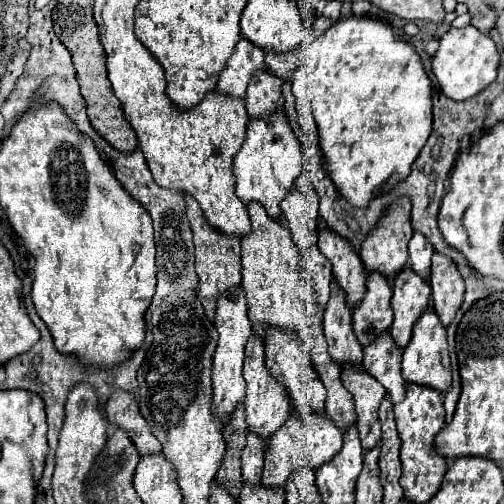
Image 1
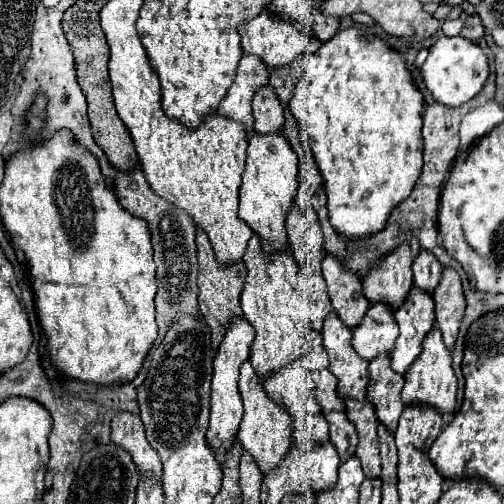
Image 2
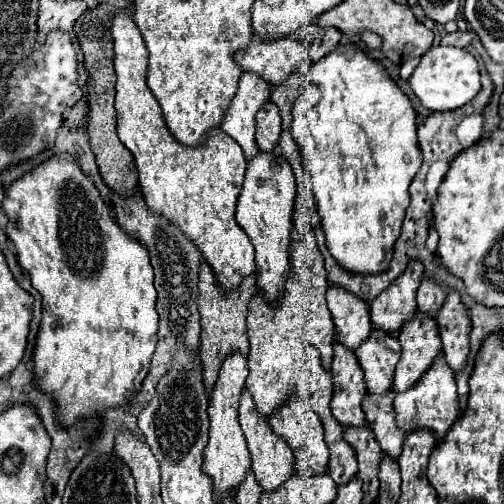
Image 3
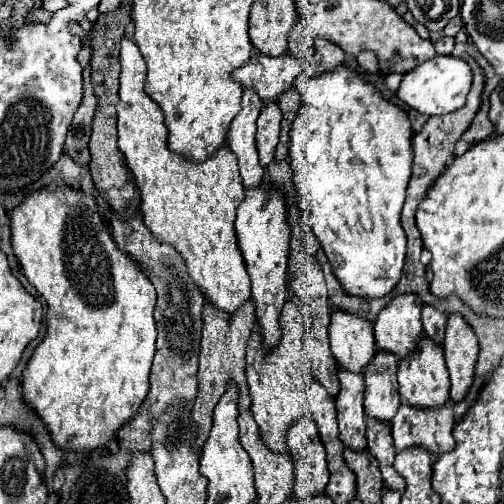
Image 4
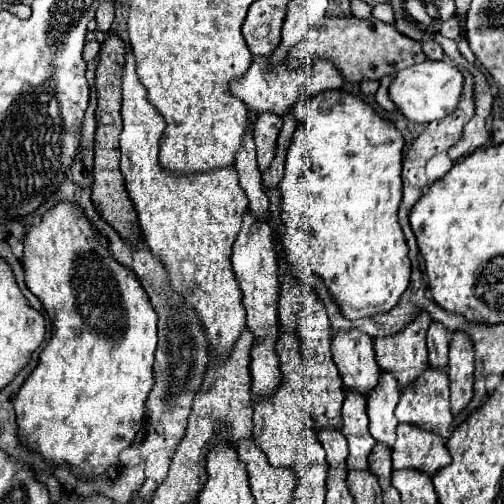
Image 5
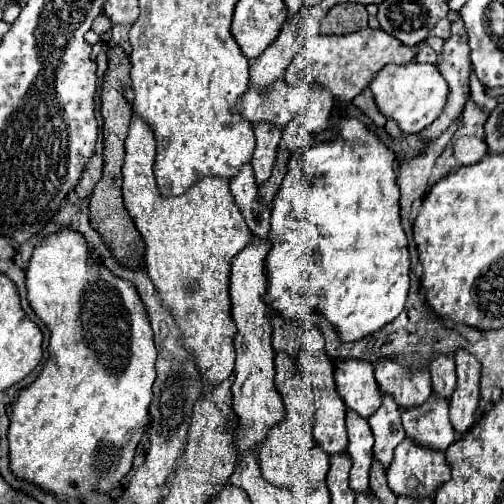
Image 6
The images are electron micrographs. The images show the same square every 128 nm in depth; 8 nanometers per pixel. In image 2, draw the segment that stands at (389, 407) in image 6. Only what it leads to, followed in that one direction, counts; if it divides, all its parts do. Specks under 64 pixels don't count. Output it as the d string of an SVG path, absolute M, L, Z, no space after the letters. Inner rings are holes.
M372 304L362 324L352 332L352 346L364 360L372 362L380 352L392 354L396 344L398 324L386 304Z

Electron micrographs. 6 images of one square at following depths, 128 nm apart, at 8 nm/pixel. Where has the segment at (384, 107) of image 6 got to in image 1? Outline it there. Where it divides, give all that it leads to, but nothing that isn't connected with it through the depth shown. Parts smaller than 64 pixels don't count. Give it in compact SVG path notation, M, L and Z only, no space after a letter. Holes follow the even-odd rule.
M466 26L466 28L450 28L442 38L440 38L440 46L432 56L432 72L440 84L440 92L452 100L468 100L472 96L476 96L478 92L482 92L488 84L492 84L496 80L496 68L498 68L500 56L496 50L496 44L492 42L492 38L484 32L478 32L474 26Z

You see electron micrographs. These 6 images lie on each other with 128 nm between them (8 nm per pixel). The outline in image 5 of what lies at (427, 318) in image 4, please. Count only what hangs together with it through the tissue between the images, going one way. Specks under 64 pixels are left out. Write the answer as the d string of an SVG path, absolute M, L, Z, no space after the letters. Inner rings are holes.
M432 322L430 330L428 330L428 352L430 352L430 366L438 368L438 370L446 370L448 368L448 344L450 344L450 332L438 324Z

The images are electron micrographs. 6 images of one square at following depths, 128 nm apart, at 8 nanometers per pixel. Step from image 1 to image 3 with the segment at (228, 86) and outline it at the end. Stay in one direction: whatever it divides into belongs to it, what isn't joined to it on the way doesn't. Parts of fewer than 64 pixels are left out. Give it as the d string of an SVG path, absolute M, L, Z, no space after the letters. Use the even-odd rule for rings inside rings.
M242 74L238 92L232 98L230 108L220 126L230 138L234 138L240 144L246 160L252 160L252 156L260 152L254 140L254 124L256 124L256 112L266 104L268 98L270 98L270 86L264 84L260 76Z

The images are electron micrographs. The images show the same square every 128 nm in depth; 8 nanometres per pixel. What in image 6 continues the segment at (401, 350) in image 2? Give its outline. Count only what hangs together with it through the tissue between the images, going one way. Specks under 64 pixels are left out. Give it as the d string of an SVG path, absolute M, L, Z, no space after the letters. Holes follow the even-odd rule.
M432 396L422 406L402 412L402 424L406 436L422 448L444 452L450 444L456 442L456 432L448 420L446 400Z

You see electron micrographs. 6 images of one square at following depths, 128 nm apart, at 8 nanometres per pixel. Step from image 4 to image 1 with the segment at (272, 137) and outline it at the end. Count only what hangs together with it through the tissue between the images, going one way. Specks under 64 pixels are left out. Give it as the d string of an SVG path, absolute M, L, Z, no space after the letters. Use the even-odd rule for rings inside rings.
M260 70L252 76L246 92L246 112L250 118L264 118L278 110L282 80L272 76L266 70Z

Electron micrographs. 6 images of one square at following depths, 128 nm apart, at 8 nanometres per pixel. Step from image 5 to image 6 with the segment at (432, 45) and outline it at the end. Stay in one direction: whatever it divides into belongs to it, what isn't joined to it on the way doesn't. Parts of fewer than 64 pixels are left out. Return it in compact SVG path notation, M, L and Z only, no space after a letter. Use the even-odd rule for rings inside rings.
M420 46L416 52L416 62L422 64L436 64L438 62L438 54L430 48L430 46Z

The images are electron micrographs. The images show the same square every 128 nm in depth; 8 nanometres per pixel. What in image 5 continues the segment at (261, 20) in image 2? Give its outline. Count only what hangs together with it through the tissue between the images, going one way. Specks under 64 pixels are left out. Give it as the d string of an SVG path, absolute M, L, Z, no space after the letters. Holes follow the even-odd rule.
M254 58L248 72L240 80L234 80L230 84L230 92L232 96L240 98L250 112L256 112L256 114L272 112L272 114L284 116L300 100L300 92L306 86L306 80L308 80L308 72L304 68L288 70L286 64L270 66L268 58Z

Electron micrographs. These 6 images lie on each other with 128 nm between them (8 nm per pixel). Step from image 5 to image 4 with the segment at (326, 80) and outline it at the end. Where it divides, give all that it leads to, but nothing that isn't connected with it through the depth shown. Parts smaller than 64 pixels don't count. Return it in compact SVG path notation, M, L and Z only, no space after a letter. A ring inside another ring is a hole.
M318 38L314 42L314 56L310 58L310 66L306 70L306 76L320 76L328 70L342 66L342 62L344 62L344 52L338 46Z

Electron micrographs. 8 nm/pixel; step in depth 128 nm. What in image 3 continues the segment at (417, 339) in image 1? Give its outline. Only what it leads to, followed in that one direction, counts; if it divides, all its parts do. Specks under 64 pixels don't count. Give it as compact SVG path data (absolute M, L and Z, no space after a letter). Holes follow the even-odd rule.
M438 356L432 368L422 376L422 380L406 390L404 394L396 394L394 398L394 412L396 412L396 426L404 432L410 434L414 430L430 430L436 434L438 442L444 440L446 432L450 426L456 422L460 414L458 398L456 398L456 382L454 382L454 372L448 368L444 356Z

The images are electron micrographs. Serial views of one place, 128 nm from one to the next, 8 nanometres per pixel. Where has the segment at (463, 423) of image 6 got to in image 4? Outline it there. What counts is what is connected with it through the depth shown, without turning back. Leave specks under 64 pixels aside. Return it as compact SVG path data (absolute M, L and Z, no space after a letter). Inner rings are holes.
M458 314L448 318L446 338L444 338L444 358L450 372L450 398L454 404L466 398L472 380L474 380L474 366L478 360L478 338L472 332L470 324L464 322Z

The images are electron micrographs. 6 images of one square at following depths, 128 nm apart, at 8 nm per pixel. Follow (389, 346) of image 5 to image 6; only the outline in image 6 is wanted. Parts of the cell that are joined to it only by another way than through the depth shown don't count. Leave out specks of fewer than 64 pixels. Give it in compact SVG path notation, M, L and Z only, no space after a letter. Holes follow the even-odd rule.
M380 360L374 366L374 374L380 392L392 396L402 410L424 404L432 394L428 370L410 372L394 360Z

